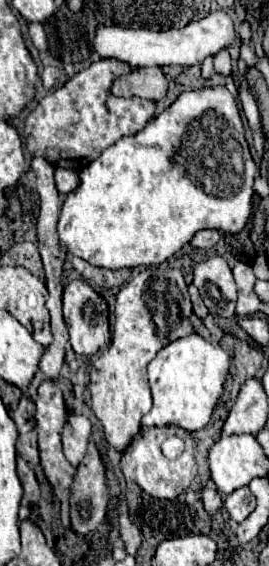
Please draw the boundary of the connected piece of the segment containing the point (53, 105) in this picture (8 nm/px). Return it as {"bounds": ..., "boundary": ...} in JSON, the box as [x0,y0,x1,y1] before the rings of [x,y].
{"bounds":[25,59,153,171],"boundary":[[[99,59],[89,69],[79,71],[75,77],[71,77],[61,89],[45,95],[39,105],[29,113],[25,121],[25,147],[31,153],[31,157],[43,157],[53,167],[65,167],[73,171],[81,171],[89,165],[89,161],[95,161],[107,147],[111,147],[117,139],[129,137],[139,133],[147,121],[151,119],[153,107],[149,101],[123,101],[115,95],[111,95],[111,85],[117,77],[125,77],[131,73],[129,63],[121,59]]]}

